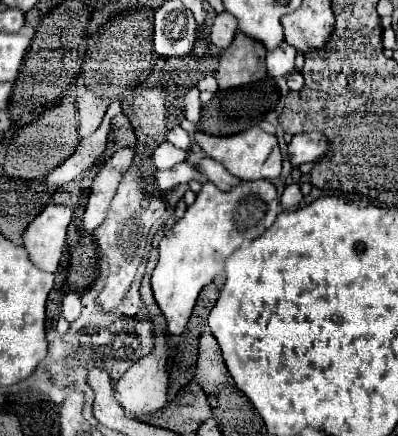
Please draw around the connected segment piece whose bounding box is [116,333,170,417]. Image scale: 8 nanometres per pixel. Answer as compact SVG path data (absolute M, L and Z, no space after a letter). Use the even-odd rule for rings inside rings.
M160 333L160 341L156 343L156 349L138 359L122 377L120 381L116 381L116 389L120 393L120 403L122 407L126 409L128 415L132 417L140 417L140 415L148 415L148 413L154 413L158 409L162 409L166 405L166 391L168 391L168 343L166 343L166 333ZM160 347L160 351L158 351Z

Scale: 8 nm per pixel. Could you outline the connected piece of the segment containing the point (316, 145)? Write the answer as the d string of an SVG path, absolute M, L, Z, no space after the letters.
M320 131L294 135L292 141L288 143L288 155L290 155L290 163L294 167L300 165L300 163L316 161L318 157L324 157L326 151L328 151L326 135L320 133Z

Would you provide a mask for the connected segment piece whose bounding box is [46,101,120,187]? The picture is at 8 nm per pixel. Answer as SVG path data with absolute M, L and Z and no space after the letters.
M114 101L102 121L102 125L92 133L92 137L88 139L82 139L78 149L60 165L56 167L48 177L46 177L46 183L48 185L54 185L54 187L60 187L64 183L70 183L72 179L76 179L78 175L82 175L84 171L88 171L94 161L106 151L106 141L108 141L108 131L110 131L110 121L112 117L120 111L120 103Z

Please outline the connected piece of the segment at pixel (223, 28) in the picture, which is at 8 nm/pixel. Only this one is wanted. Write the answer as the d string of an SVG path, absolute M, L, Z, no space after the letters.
M228 11L216 15L214 23L212 23L212 29L210 29L210 41L218 47L218 49L226 49L234 35L238 31L238 23L236 23L236 17L230 15Z

